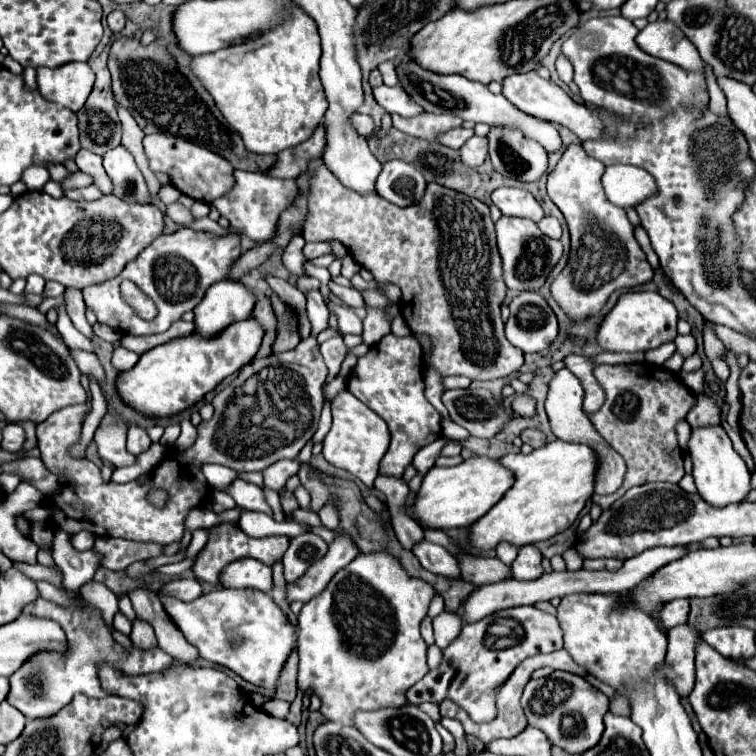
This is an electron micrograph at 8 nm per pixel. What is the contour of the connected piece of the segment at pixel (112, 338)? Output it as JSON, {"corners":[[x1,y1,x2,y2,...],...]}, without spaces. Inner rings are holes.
{"corners":[[96,322,96,324,94,324,94,334,96,334,98,338,106,340,106,342,112,342,112,344,120,342,120,338,124,336,122,332,118,332,118,330,114,330,114,328,106,326,106,324,100,324,100,322]]}

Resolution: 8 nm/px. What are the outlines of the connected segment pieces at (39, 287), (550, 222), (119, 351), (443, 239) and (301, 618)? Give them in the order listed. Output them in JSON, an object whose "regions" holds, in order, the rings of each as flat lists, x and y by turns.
{"regions":[[[33,274,26,279,25,294,41,295,44,291,46,281,39,275]],[[544,216,544,220,538,222,538,226,540,226,540,230,542,230,546,236,550,236,550,238,560,238,560,236,562,236,560,222,558,222,558,218,554,218,554,216]],[[118,346,116,350,114,350,114,356,112,356,112,364,114,364,114,368,118,368,120,372,124,372,124,370,128,370,128,368,132,368,136,362,138,362,138,354,134,354,134,352,130,352,130,350,126,350,124,346]],[[320,166,310,180,308,220,302,236,306,242,326,242,332,238,340,240,350,250,350,256,356,260,356,264,370,270,380,286,400,286,400,312,412,332,430,336,432,352,426,356,426,362,438,368,442,376,496,380,510,376,524,364,522,350,514,348,504,336,500,306,508,288,502,280,502,262,496,248,490,208,478,198,430,182,418,204,400,208,376,192,362,196,360,192,346,188,326,166]],[[388,552,358,554,342,568,322,594,306,602,298,614,298,686,310,688,322,700,320,712,328,720,340,720,352,726,356,710,376,710,386,706,404,706,406,690,426,672,426,644,420,636,420,622,434,598,434,588,426,580,412,578]]]}

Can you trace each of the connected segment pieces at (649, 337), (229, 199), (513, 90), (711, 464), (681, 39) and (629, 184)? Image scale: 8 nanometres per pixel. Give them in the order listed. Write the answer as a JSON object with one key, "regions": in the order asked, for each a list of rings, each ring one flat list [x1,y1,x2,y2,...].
{"regions":[[[624,292,616,306,604,316,596,330,596,342,602,350,608,352,646,352,652,348,658,348,660,344,672,342,678,322,678,310,676,306,662,298,658,292]],[[236,170,236,186,222,198,214,200,212,206,220,212,230,222,230,228,238,234,246,234,248,238,256,242,268,242,278,226,278,216,282,210,286,210,298,196,298,188,294,180,282,180,282,178,272,178,266,174,256,174,256,172,242,172]],[[534,70,532,72,526,72,526,74,514,74,514,76,504,78,502,86,504,86,502,94,518,110,522,110,526,114,543,120,550,120,550,122,562,124,562,126,570,128,580,140,592,140,592,138,600,138,604,134,602,120,590,110,588,104,576,104,560,86,556,86,552,80,540,78]],[[722,426,712,428,696,428,692,430,688,452,694,462,694,482,698,488,698,494,712,506,712,508,724,508,728,504,744,502,750,492,750,472,744,464,744,460,736,454,732,448,732,442]],[[656,20,636,36,636,44,650,56,672,62,684,70,704,72,704,62,696,56,694,44,670,22]],[[608,166,602,184,608,200,620,208,636,208,658,192,656,180,638,166]]]}

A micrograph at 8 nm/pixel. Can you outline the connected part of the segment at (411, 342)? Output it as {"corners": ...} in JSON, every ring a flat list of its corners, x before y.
{"corners":[[384,336,380,342,370,346,368,354,358,358,348,382,348,392,362,400,370,410,382,416,390,428,392,442,380,462,380,476,402,478,412,456,426,444,440,438,440,414,424,396,424,360,422,348,414,336,398,338]]}

